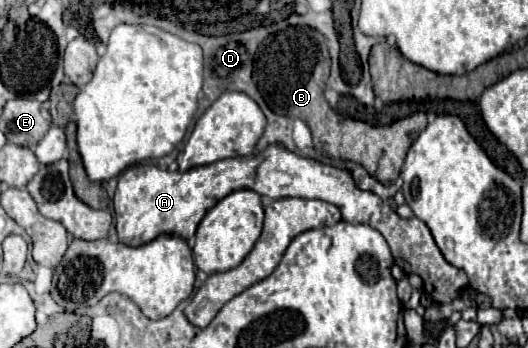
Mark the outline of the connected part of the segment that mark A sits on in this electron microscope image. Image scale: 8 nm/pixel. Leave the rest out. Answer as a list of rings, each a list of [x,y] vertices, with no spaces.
[[[280,144],[268,146],[264,152],[256,156],[238,156],[218,160],[208,166],[198,166],[188,172],[168,172],[156,166],[132,166],[122,172],[118,178],[116,194],[112,198],[116,212],[116,232],[118,240],[126,246],[142,246],[158,238],[160,234],[172,234],[178,238],[192,238],[204,214],[224,196],[234,190],[254,190],[260,196],[268,196],[272,200],[284,196],[300,196],[300,198],[316,198],[328,204],[334,204],[342,212],[342,220],[350,224],[366,224],[378,230],[390,246],[394,262],[406,274],[418,274],[424,280],[424,290],[434,302],[448,304],[458,298],[468,286],[468,276],[454,268],[442,252],[438,250],[428,226],[418,218],[400,218],[388,204],[380,202],[376,194],[368,194],[352,182],[348,170],[340,170],[334,166],[320,164],[310,158],[296,156],[294,152],[284,150]]]

